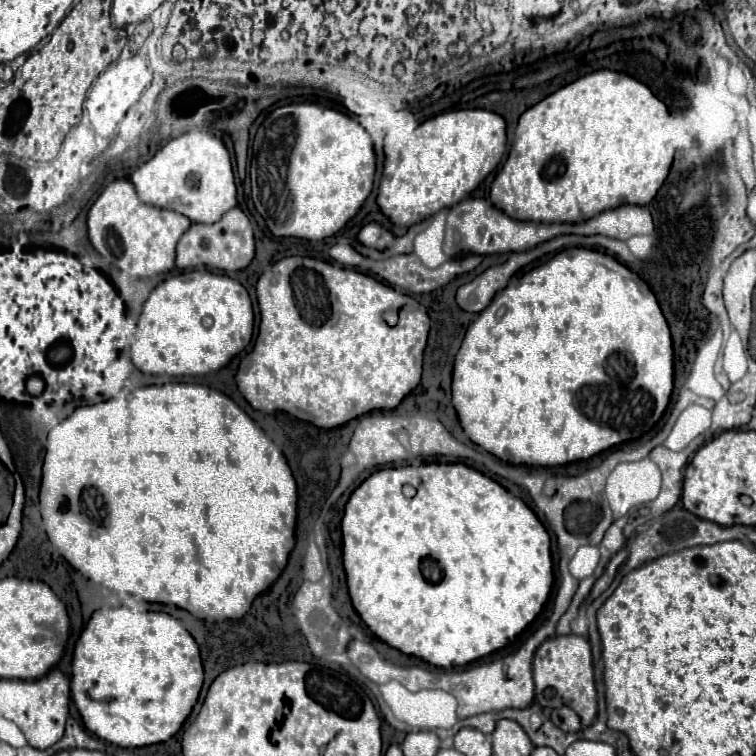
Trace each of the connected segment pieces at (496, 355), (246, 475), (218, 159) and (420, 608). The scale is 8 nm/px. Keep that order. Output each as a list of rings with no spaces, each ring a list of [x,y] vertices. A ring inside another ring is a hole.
[[[591,248],[561,250],[545,264],[521,276],[513,276],[509,284],[495,294],[491,304],[483,312],[479,312],[477,318],[469,324],[463,344],[453,362],[453,388],[451,388],[453,406],[457,410],[465,434],[483,450],[495,454],[497,458],[509,464],[527,464],[527,466],[561,466],[577,460],[587,460],[625,440],[639,440],[659,422],[661,414],[669,404],[671,390],[673,390],[671,334],[655,294],[625,264],[617,262],[613,256],[605,252],[591,250]]]
[[[199,384],[145,386],[131,392],[129,396],[113,398],[93,406],[79,406],[79,410],[75,410],[69,418],[51,428],[47,438],[39,492],[43,528],[57,552],[77,572],[97,584],[103,584],[109,590],[127,592],[147,602],[175,604],[209,622],[241,618],[251,608],[255,596],[265,592],[277,580],[295,544],[293,532],[297,516],[297,486],[285,456],[271,442],[273,440],[269,440],[263,430],[229,396]]]
[[[187,132],[167,142],[149,162],[141,164],[131,182],[145,204],[175,210],[191,222],[213,224],[237,206],[237,186],[225,144],[209,132]]]
[[[431,462],[431,464],[421,464],[421,466],[401,466],[401,468],[385,468],[385,470],[373,472],[367,480],[363,480],[353,490],[349,502],[345,504],[341,532],[343,532],[343,566],[347,572],[349,596],[351,596],[355,610],[363,618],[363,622],[389,646],[405,654],[423,658],[425,662],[437,668],[469,664],[485,654],[491,654],[503,648],[507,642],[515,640],[515,636],[541,612],[553,586],[549,534],[545,526],[539,522],[539,518],[535,516],[535,512],[523,500],[515,498],[511,492],[499,486],[495,480],[487,478],[485,474],[481,474],[479,470],[463,462],[457,462],[457,464]],[[403,484],[411,484],[417,488],[415,498],[405,498],[401,494]]]

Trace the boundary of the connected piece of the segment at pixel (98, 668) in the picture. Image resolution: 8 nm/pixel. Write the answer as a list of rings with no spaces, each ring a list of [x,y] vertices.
[[[99,608],[75,644],[71,698],[85,728],[115,746],[137,748],[169,740],[191,714],[201,686],[199,646],[171,614]]]

